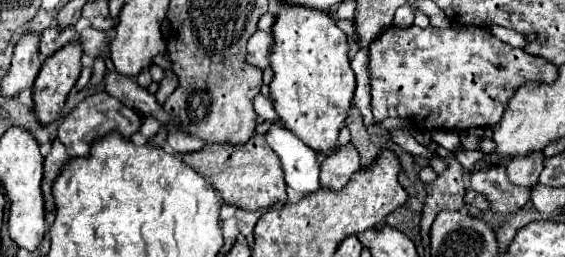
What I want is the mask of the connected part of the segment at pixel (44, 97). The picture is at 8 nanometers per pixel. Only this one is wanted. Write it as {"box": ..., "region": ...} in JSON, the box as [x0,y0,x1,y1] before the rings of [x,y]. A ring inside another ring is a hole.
{"box":[34,41,82,125],"region":[[[72,41],[60,51],[44,59],[42,69],[34,81],[34,111],[46,125],[60,117],[70,89],[76,85],[82,63],[82,43]]]}

